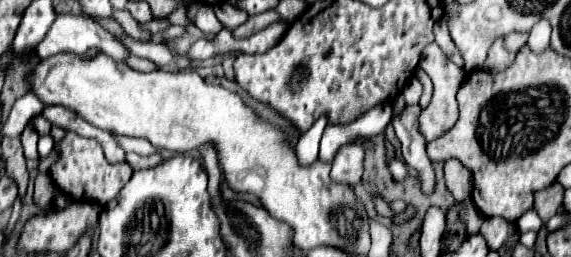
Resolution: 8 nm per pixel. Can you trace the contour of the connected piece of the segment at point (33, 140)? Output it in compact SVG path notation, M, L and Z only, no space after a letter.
M25 128L23 134L21 134L21 144L23 144L23 154L27 160L39 160L39 154L37 154L37 140L39 140L39 134L31 128Z

